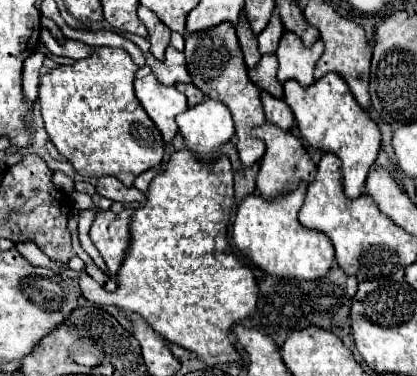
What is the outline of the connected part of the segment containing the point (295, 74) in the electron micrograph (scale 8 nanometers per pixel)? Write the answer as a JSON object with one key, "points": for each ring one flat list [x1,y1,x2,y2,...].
{"points":[[285,31,275,53,279,59,277,79,281,83,295,79,301,87,309,87,313,83,313,67,319,61,321,53,323,41,317,41,313,47,305,47,297,35]]}

